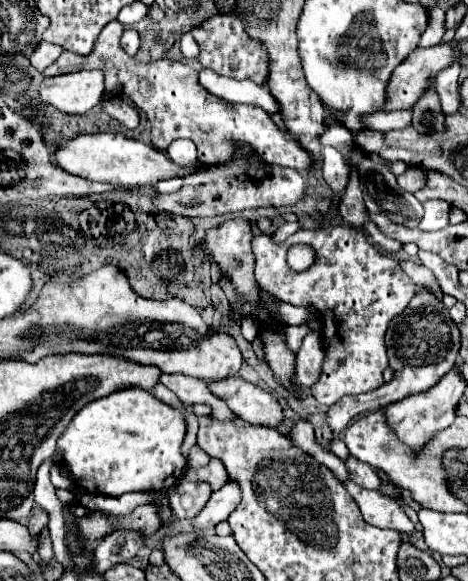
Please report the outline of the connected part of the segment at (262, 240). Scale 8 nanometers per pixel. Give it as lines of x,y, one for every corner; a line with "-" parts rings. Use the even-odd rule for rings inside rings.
334,225
324,229
298,229
294,235
290,235
282,243
274,243
272,235
260,233
252,239
252,251
256,255
256,281
272,295
276,295
282,301
288,301
292,305
300,307
314,307
322,321
322,343
324,343
324,361
322,361
322,373
318,381
310,387
312,395
320,405
334,405
344,395
360,395
378,389
384,383
384,369
388,367
388,355
386,355
386,341
384,333
388,329
388,323
400,315
410,299
416,293
416,285
412,279
402,271
398,261
394,261
388,255
382,255
366,237
364,231
358,231
348,225
-
306,243
316,251
316,265
308,271
292,271
286,265
286,251
290,245

